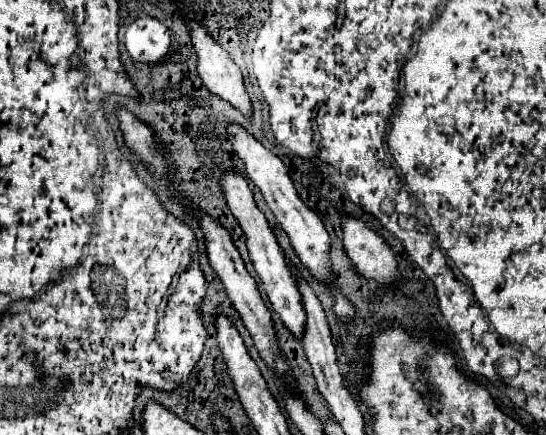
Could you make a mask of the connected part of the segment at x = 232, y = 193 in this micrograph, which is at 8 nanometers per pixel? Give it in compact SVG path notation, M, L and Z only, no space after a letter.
M235 171L225 173L221 179L221 185L223 185L223 193L225 193L225 199L227 199L231 213L237 217L237 221L247 237L249 257L251 257L251 261L263 281L263 287L265 287L265 293L273 305L273 311L279 313L279 317L283 319L283 323L287 325L291 335L295 335L295 339L303 339L303 335L305 335L305 309L303 309L303 297L299 291L299 283L297 283L297 277L291 273L291 269L283 257L283 251L277 245L277 239L267 225L263 211L257 209L255 199L247 187L247 181L239 173L235 173Z

